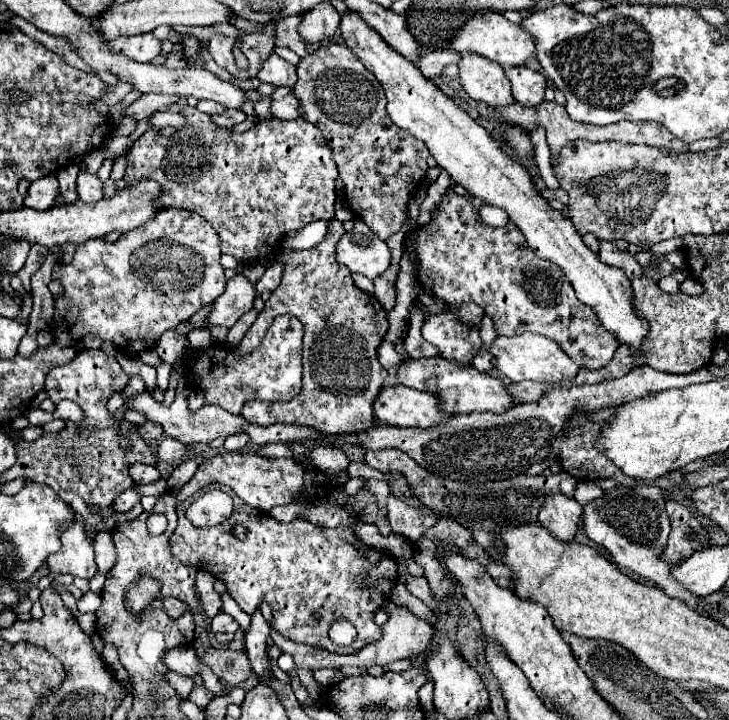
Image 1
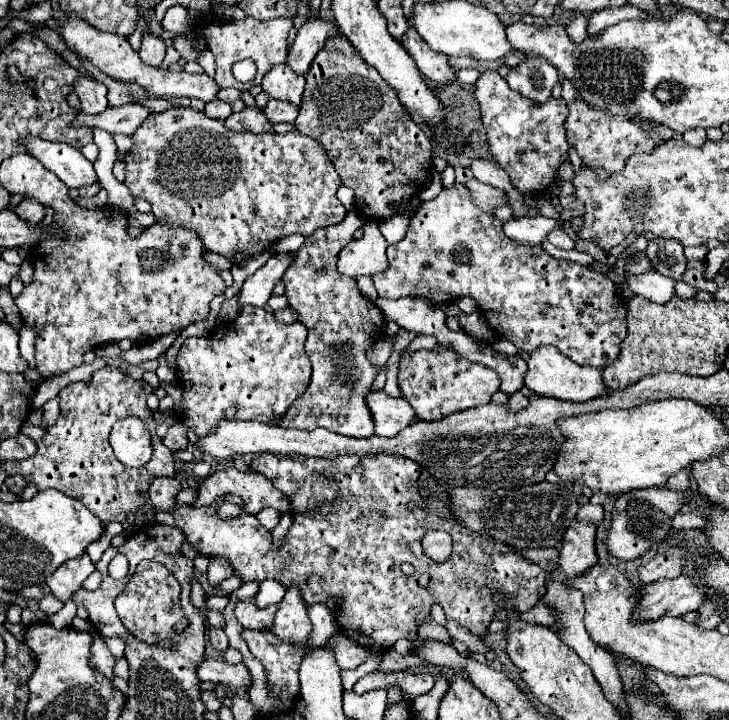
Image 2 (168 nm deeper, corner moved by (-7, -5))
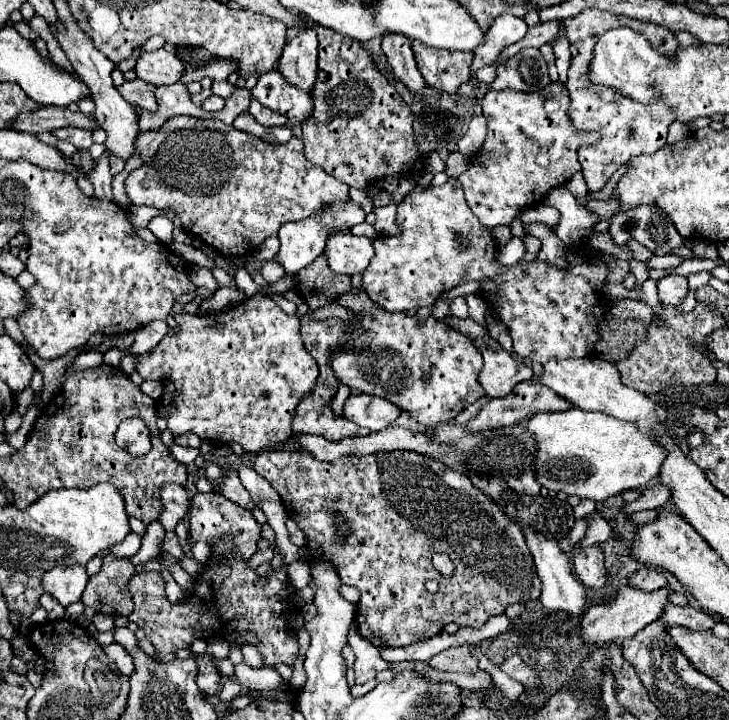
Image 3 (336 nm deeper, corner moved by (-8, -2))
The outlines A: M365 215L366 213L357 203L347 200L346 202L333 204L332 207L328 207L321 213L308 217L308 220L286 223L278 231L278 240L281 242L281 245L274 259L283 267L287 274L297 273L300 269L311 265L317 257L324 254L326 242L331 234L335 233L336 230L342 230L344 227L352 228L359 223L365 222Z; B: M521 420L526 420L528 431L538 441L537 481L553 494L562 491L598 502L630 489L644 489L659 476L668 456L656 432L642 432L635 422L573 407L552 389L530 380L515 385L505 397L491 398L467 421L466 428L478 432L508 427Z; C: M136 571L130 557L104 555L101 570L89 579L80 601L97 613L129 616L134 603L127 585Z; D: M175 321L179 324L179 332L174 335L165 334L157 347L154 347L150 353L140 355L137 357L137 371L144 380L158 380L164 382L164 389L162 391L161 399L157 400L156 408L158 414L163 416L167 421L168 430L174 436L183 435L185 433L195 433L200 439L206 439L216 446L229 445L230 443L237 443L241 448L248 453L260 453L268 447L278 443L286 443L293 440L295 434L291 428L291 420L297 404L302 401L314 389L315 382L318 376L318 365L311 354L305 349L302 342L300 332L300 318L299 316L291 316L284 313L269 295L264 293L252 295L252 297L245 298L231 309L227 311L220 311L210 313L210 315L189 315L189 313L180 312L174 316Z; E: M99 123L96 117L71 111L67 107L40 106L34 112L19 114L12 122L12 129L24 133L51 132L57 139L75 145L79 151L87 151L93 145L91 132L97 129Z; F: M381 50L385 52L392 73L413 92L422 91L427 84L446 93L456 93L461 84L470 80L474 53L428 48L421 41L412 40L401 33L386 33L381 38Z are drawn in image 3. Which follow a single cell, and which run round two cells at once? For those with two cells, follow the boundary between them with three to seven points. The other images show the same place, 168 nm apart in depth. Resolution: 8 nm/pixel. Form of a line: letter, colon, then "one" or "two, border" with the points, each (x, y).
A: one
B: two, border (571, 407), (558, 411), (540, 411), (531, 415), (526, 420)
C: one
D: one
E: two, border (50, 131), (61, 127), (78, 127), (91, 131)
F: two, border (412, 40), (410, 47), (416, 67), (426, 83)

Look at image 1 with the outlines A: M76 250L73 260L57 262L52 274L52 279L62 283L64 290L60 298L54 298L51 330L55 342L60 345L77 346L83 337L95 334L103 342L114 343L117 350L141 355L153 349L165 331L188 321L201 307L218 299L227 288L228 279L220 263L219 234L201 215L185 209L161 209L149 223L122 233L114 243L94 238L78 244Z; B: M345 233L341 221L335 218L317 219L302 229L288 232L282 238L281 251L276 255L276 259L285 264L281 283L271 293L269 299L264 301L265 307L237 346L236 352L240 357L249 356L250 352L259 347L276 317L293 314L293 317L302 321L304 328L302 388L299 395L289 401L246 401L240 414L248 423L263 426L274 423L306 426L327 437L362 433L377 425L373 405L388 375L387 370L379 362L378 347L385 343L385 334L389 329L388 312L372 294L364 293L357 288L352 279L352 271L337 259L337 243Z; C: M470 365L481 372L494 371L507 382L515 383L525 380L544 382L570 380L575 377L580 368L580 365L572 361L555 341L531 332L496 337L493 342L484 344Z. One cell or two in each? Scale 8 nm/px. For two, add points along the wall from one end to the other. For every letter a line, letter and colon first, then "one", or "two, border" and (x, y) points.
A: one
B: two, border (330, 220), (326, 235), (315, 246), (306, 249), (281, 249)
C: two, border (484, 347), (493, 360), (493, 370)

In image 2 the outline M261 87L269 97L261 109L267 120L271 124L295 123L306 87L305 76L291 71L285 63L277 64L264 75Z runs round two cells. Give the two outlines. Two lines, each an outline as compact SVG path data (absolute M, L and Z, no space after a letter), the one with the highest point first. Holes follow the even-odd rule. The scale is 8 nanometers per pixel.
M285 63L277 64L264 75L261 87L268 94L269 99L290 102L299 107L302 103L306 79L305 76L299 76L299 73L291 71Z
M268 99L267 104L261 109L261 112L264 113L264 116L271 124L277 122L295 123L298 111L299 107L290 104L290 102L281 102L274 99Z

